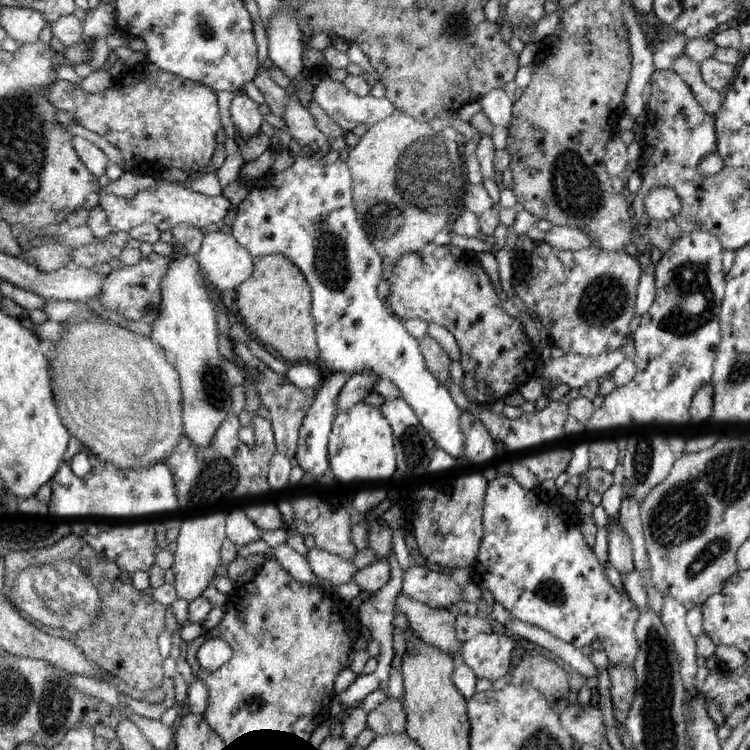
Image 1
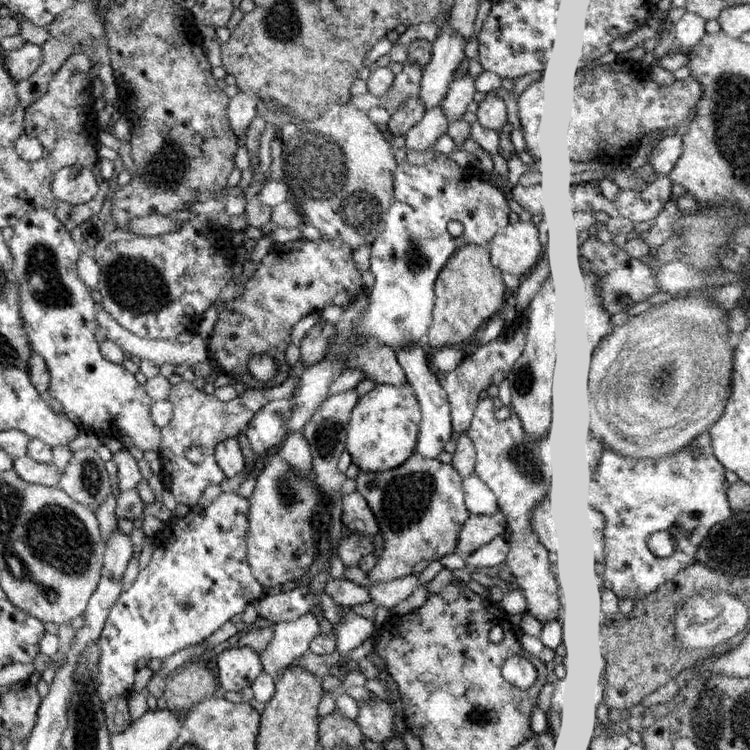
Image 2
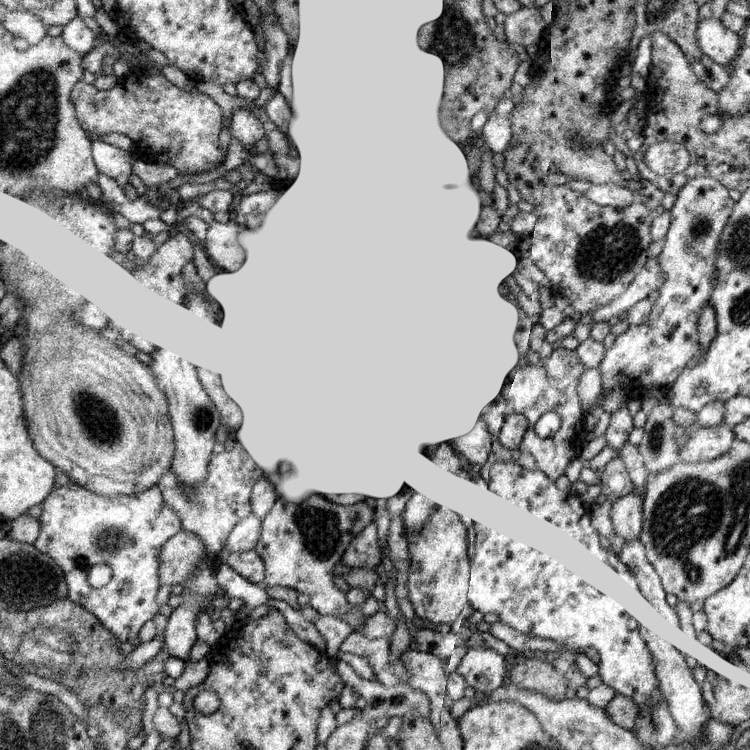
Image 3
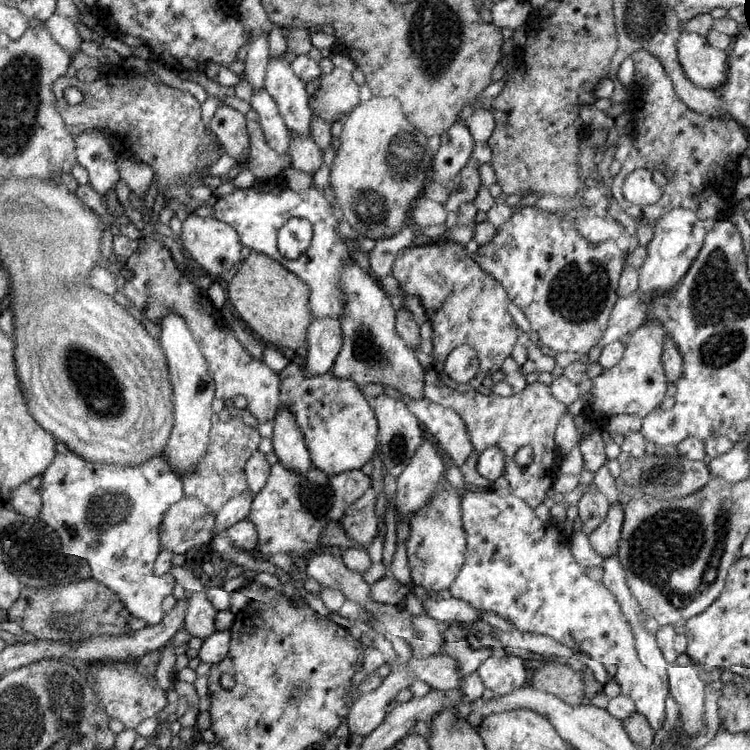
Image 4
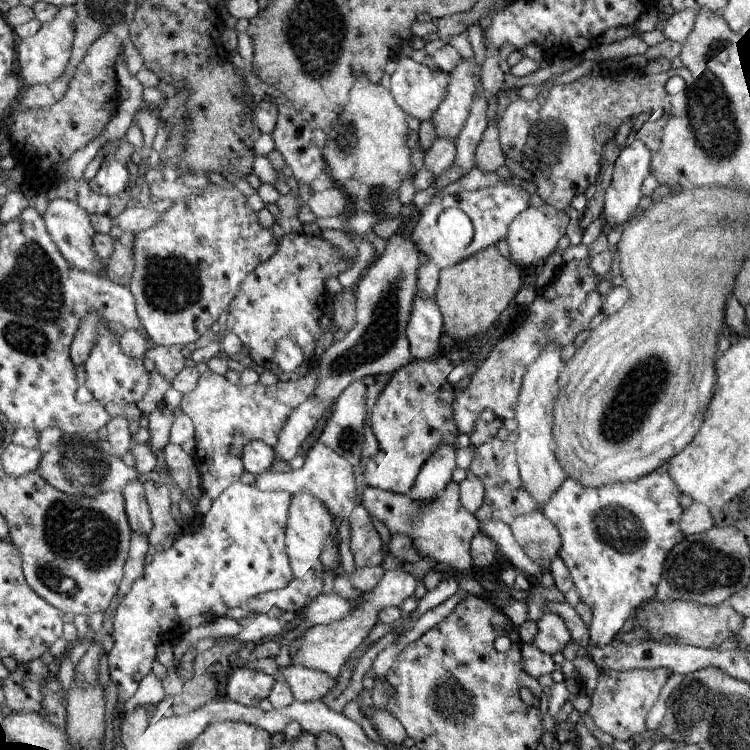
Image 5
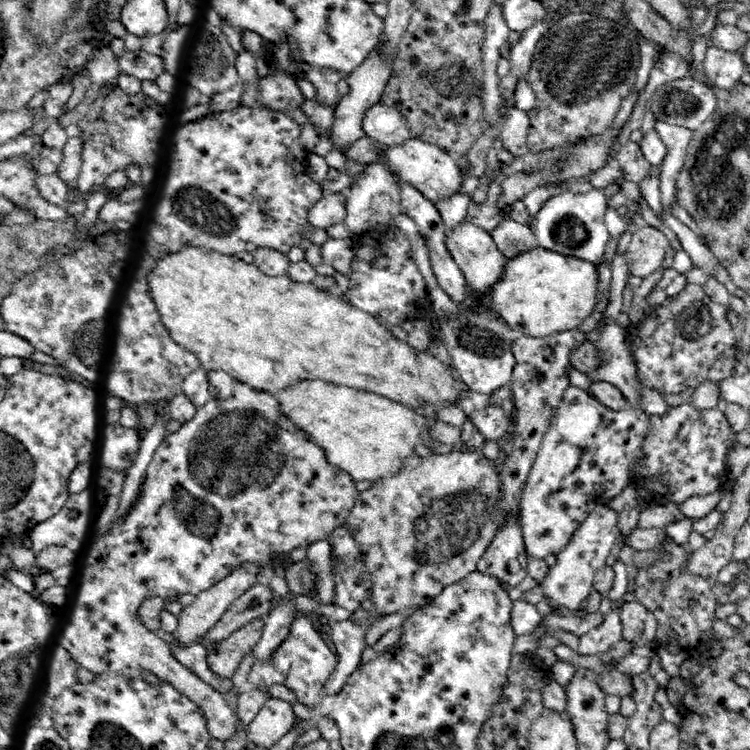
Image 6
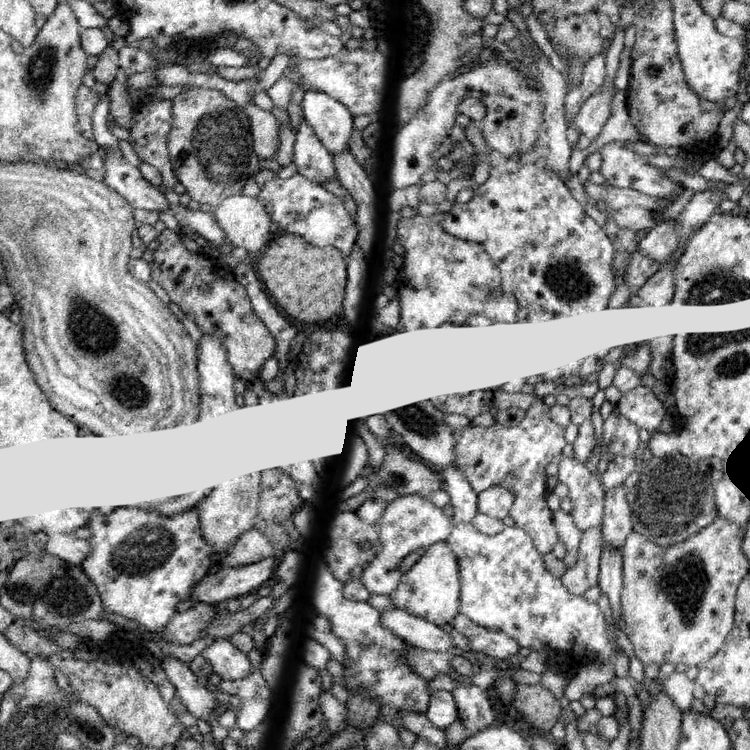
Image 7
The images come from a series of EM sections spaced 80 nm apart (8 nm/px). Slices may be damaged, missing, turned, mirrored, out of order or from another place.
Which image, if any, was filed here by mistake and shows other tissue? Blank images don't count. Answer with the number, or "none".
6

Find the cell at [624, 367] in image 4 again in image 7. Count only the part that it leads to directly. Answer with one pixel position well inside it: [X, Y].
[640, 406]

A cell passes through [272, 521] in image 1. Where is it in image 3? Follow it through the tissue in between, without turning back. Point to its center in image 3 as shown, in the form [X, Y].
[248, 565]

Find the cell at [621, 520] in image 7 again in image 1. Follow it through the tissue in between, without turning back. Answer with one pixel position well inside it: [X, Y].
[620, 553]

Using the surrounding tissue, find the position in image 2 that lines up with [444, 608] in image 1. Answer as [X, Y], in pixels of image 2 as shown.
[282, 621]

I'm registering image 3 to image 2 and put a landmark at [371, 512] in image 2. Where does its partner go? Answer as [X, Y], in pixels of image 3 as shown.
[352, 543]

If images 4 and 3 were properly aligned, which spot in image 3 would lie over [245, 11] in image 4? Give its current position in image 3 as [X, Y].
[261, 23]

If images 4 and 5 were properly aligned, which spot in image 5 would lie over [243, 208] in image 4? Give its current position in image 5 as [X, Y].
[504, 197]

